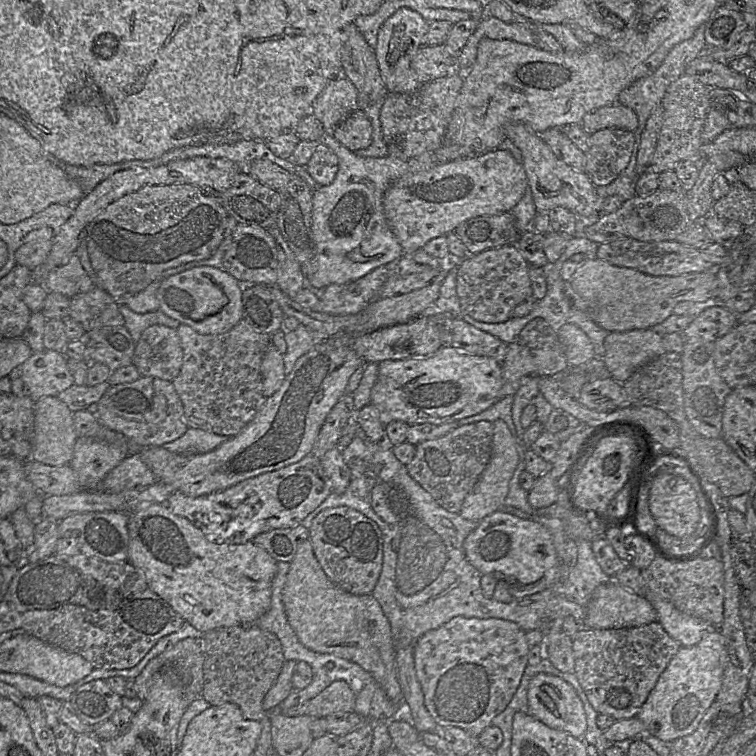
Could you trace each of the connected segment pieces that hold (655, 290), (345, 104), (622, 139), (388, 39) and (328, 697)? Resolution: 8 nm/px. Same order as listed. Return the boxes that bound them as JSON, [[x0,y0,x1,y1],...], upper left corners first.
[[566,258,715,332],[311,76,359,133],[583,128,634,187],[374,7,429,93],[272,681,356,718]]

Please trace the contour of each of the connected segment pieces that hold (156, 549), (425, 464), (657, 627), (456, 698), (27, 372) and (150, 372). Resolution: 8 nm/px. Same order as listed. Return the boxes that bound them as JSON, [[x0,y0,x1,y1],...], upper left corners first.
[[127,503,277,633],[406,421,493,513],[572,622,681,721],[413,617,528,738],[20,349,74,402],[132,324,183,381]]

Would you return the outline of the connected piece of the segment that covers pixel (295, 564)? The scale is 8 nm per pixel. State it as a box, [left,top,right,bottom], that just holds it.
[282,539,403,704]

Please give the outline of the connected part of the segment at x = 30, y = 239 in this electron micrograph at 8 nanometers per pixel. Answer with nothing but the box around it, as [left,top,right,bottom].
[15,227,55,270]

